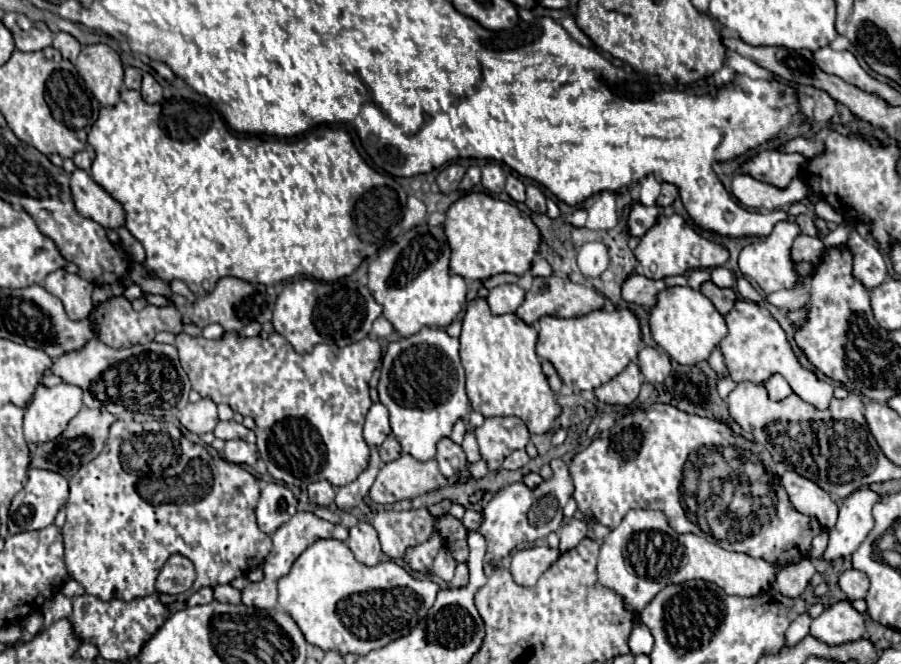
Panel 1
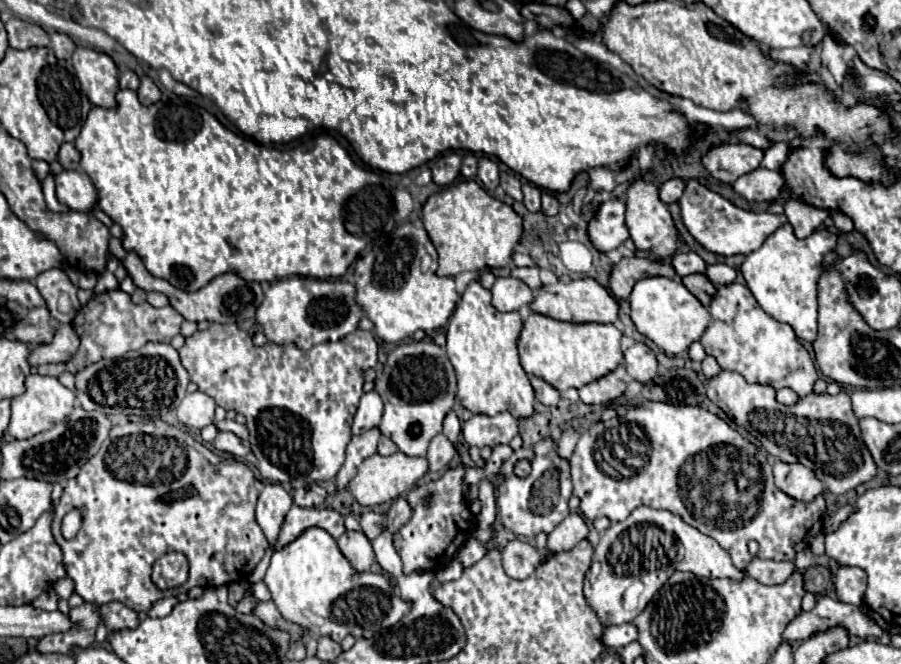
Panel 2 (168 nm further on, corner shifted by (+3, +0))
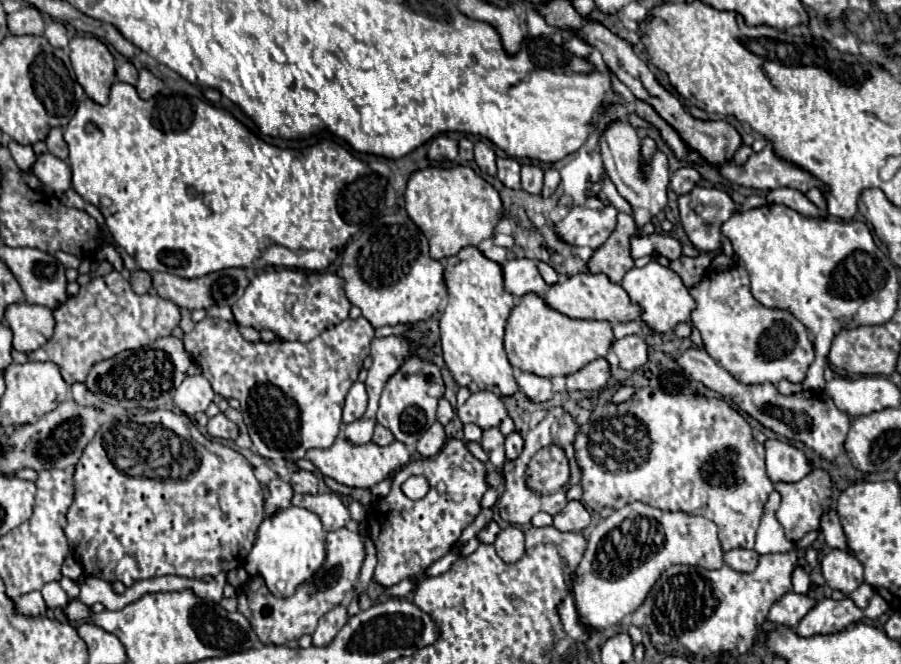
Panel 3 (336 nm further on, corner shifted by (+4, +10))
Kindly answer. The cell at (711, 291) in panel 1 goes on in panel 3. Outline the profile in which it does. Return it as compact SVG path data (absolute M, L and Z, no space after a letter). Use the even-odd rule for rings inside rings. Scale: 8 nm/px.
M709 252L709 254L701 254L697 258L689 258L689 256L681 256L677 260L671 262L671 268L681 276L683 284L687 288L693 288L695 284L699 284L699 280L703 280L709 262L713 260L713 256L717 256L719 252Z

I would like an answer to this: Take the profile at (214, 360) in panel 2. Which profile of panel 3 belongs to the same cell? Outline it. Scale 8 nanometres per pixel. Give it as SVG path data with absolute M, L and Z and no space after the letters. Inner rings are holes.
M207 316L207 318L203 318L201 322L197 322L195 328L193 328L189 334L183 336L183 344L185 344L185 352L191 354L191 358L197 362L197 366L201 368L201 374L207 376L207 380L211 382L211 386L213 386L213 382L215 382L215 386L213 386L215 394L219 394L219 396L223 396L223 398L237 398L237 400L241 402L241 414L243 414L243 420L245 420L245 424L247 424L247 428L249 428L249 436L251 436L251 440L253 440L255 452L257 452L261 458L265 458L265 460L285 462L287 466L293 466L297 460L303 460L303 458L305 458L307 450L311 450L311 448L329 448L329 446L335 442L335 438L339 436L339 430L341 430L341 424L343 424L343 420L341 420L343 400L345 400L349 388L353 386L353 382L357 382L357 374L359 374L359 370L361 370L361 366L363 366L363 360L369 356L369 342L371 342L371 338L373 338L373 326L371 326L369 320L365 320L363 316L357 318L357 320L347 318L347 320L343 320L341 324L337 324L335 328L329 328L329 330L321 332L317 338L313 338L311 342L305 342L305 344L303 344L303 342L285 342L285 340L247 342L247 340L241 336L239 326L237 326L235 322L225 322L225 320L221 320L221 318Z

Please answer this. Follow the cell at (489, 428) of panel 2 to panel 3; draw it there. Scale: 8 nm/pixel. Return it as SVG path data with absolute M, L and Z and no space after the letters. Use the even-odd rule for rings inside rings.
M483 390L471 394L469 400L457 408L457 416L463 424L477 424L479 428L487 430L499 426L507 418L507 410L499 396Z

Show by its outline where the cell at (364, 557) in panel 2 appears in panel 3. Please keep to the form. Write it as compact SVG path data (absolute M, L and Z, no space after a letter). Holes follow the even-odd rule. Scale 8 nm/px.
M339 528L335 532L327 534L327 558L323 568L305 584L301 584L295 592L293 598L275 598L271 596L269 588L265 586L265 580L261 576L253 576L249 582L245 582L239 592L237 592L237 600L239 600L239 612L245 614L251 624L253 630L257 632L259 640L263 644L287 644L289 640L297 640L303 634L313 634L317 628L319 618L329 612L335 604L339 604L347 592L353 590L355 580L359 578L361 566L365 560L365 546L361 536L355 530L349 528Z

